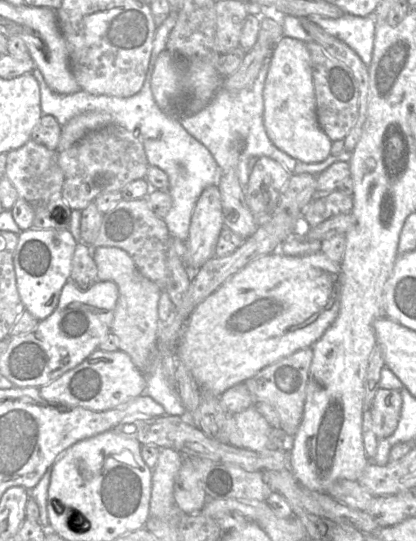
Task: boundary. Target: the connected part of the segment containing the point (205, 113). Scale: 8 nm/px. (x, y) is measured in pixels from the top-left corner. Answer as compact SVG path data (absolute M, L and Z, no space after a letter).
M271 57L267 58L255 81L237 92L220 88L210 102L196 114L179 114L184 129L202 143L212 154L221 169L237 168L243 193L247 187L250 172L248 163L252 157L268 157L294 174L297 160L278 149L269 139L264 127L263 89L269 71Z

